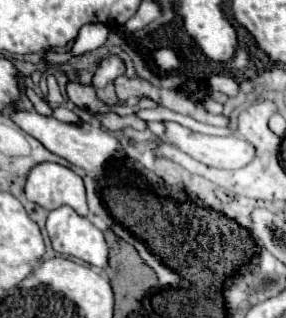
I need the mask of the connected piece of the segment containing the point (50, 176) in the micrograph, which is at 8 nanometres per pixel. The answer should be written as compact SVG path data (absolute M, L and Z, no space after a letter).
M41 163L27 175L25 195L29 201L53 211L61 205L73 207L79 215L87 215L83 179L71 169L57 163Z

